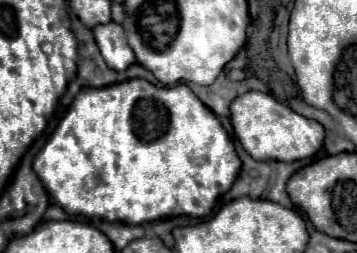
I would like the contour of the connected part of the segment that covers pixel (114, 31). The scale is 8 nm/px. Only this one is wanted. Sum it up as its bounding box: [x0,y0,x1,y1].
[94,21,136,69]

